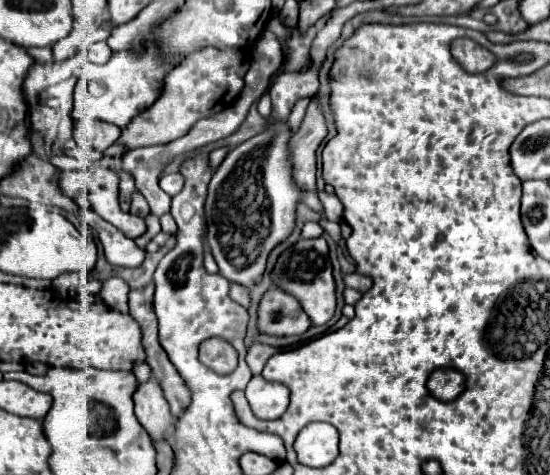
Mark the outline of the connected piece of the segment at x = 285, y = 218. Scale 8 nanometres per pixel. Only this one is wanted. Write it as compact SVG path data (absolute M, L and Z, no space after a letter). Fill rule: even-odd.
M284 122L268 126L262 134L234 148L214 172L206 196L206 240L220 266L220 274L246 288L256 284L266 268L268 252L290 236L294 228L300 190L292 180L288 162L290 132Z

